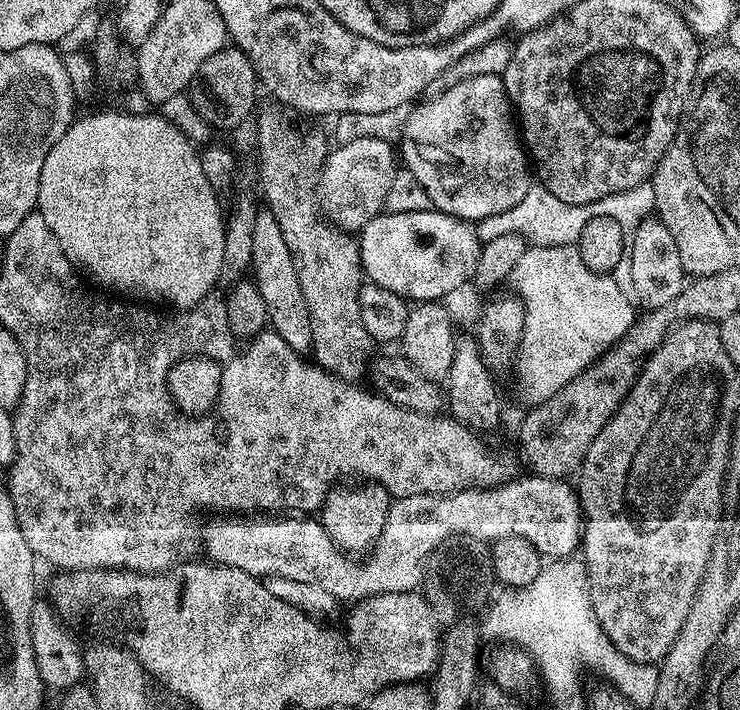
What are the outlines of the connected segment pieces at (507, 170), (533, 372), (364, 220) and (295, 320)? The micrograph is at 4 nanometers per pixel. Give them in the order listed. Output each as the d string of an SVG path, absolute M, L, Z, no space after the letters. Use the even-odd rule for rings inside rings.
M498 76L470 78L466 82L458 82L458 86L450 86L450 90L446 90L444 94L438 94L420 103L411 109L413 112L408 117L403 117L404 141L398 144L398 152L402 157L403 167L412 172L422 190L429 195L432 208L469 222L486 220L494 210L513 208L518 199L518 191L516 192L516 168L512 165L512 155L516 152L516 144L518 148L518 136L514 131L513 121L511 124L504 113L509 111L510 104L503 79ZM468 104L477 104L480 112L472 112L467 116L464 111L467 110ZM476 135L480 135L481 144L472 148ZM492 144L500 144L500 160L492 160L496 156L496 148Z
M525 247L512 270L510 284L516 287L515 295L524 306L522 351L514 372L520 375L520 388L532 402L550 398L597 359L603 340L619 340L636 322L638 312L629 293L625 289L624 293L612 278L590 270L582 262L579 247Z
M367 136L337 143L329 151L320 167L320 175L316 177L320 211L337 228L359 233L385 209L384 202L397 171L398 152L392 140Z
M262 210L256 215L253 224L252 278L259 287L266 305L269 327L279 334L284 342L298 354L312 348L312 325L310 309L302 297L301 283L293 266L293 258L282 238L277 222L270 211ZM254 272L254 273L253 273Z

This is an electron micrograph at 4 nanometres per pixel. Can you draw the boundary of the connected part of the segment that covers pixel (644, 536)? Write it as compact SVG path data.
M686 320L675 325L660 341L660 347L643 361L640 375L629 388L623 404L613 412L606 426L602 426L599 434L582 452L582 463L579 465L580 486L578 484L580 507L583 508L582 563L588 573L588 593L592 599L592 609L612 645L636 664L652 666L663 660L678 630L682 628L682 622L686 620L686 614L700 589L704 571L708 569L714 556L714 552L708 549L708 532L712 532L712 528L704 528L704 516L688 516L688 512L696 512L696 504L704 500L704 484L712 484L712 480L708 480L708 472L704 472L704 468L709 468L714 462L713 453L704 449L704 436L708 436L708 420L712 420L712 400L716 400L716 384L712 384L712 376L708 376L708 370L716 368L716 360L720 360L721 344L720 330L715 323L707 320Z

